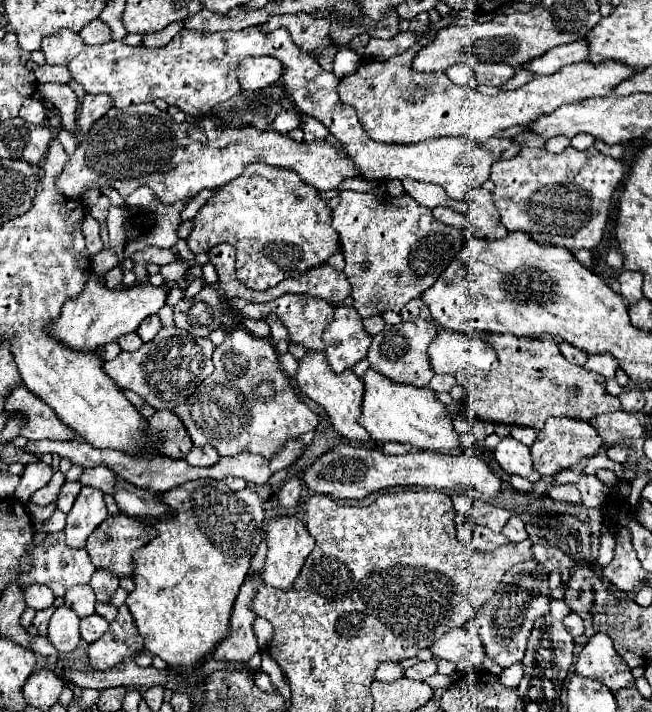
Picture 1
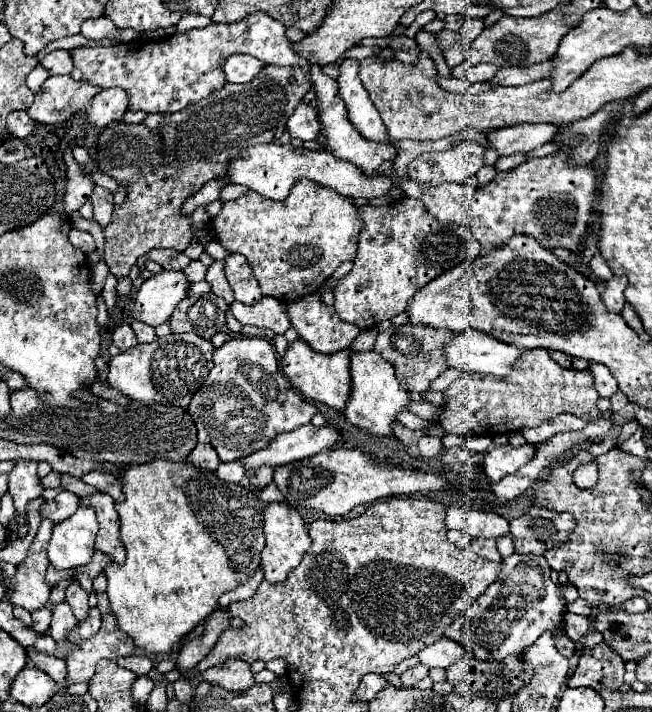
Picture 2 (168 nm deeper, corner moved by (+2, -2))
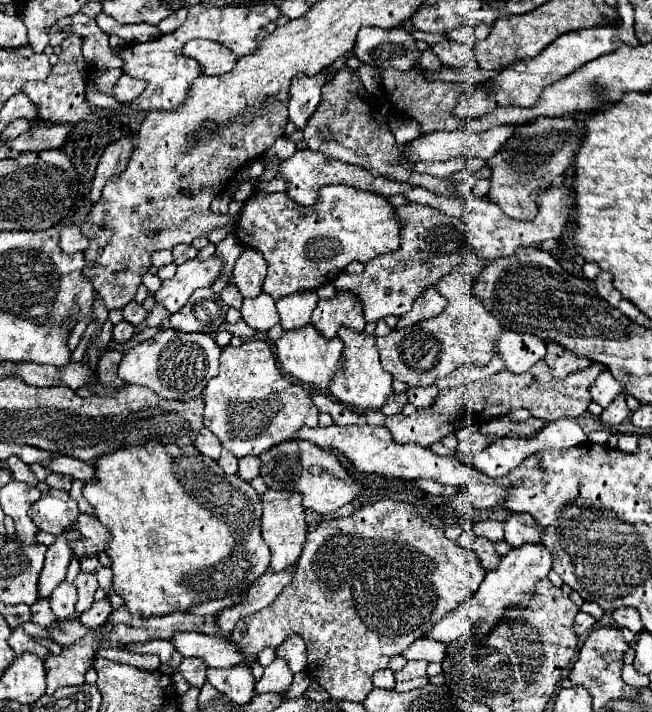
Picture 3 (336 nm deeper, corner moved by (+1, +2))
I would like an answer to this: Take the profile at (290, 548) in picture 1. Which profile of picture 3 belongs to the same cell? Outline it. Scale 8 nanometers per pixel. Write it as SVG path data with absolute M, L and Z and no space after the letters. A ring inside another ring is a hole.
M268 489L262 497L262 539L272 551L272 571L282 571L290 565L294 565L302 553L302 547L306 543L306 513L302 505L302 495L294 491L274 491Z

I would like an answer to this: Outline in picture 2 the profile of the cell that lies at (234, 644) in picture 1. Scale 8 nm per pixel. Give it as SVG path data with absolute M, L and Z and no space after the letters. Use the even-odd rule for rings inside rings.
M231 657L221 665L209 667L203 673L203 679L209 683L217 683L229 691L243 691L253 685L251 665L241 657Z

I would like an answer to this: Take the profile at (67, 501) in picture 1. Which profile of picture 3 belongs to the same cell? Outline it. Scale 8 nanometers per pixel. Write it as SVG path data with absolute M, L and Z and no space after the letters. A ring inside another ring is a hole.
M48 489L30 507L28 515L32 517L34 525L40 531L46 531L46 533L52 533L52 535L60 535L60 533L64 533L64 529L70 523L76 521L78 505L68 493L56 491L56 489Z

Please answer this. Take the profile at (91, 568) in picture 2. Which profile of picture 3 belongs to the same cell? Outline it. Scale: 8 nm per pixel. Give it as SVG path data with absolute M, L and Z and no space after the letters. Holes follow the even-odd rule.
M80 513L78 519L72 523L72 529L76 529L82 537L82 543L86 545L86 553L98 553L104 551L108 541L108 529L88 513Z

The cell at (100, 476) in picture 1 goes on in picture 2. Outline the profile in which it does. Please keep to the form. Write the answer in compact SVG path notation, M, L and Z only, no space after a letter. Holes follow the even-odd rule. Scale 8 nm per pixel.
M63 475L63 477L61 477L61 485L63 485L63 489L67 489L67 491L79 495L79 497L95 495L95 493L99 491L99 489L95 489L95 487L87 485L87 483L83 483L81 479L77 479L77 477L73 477L73 475Z

